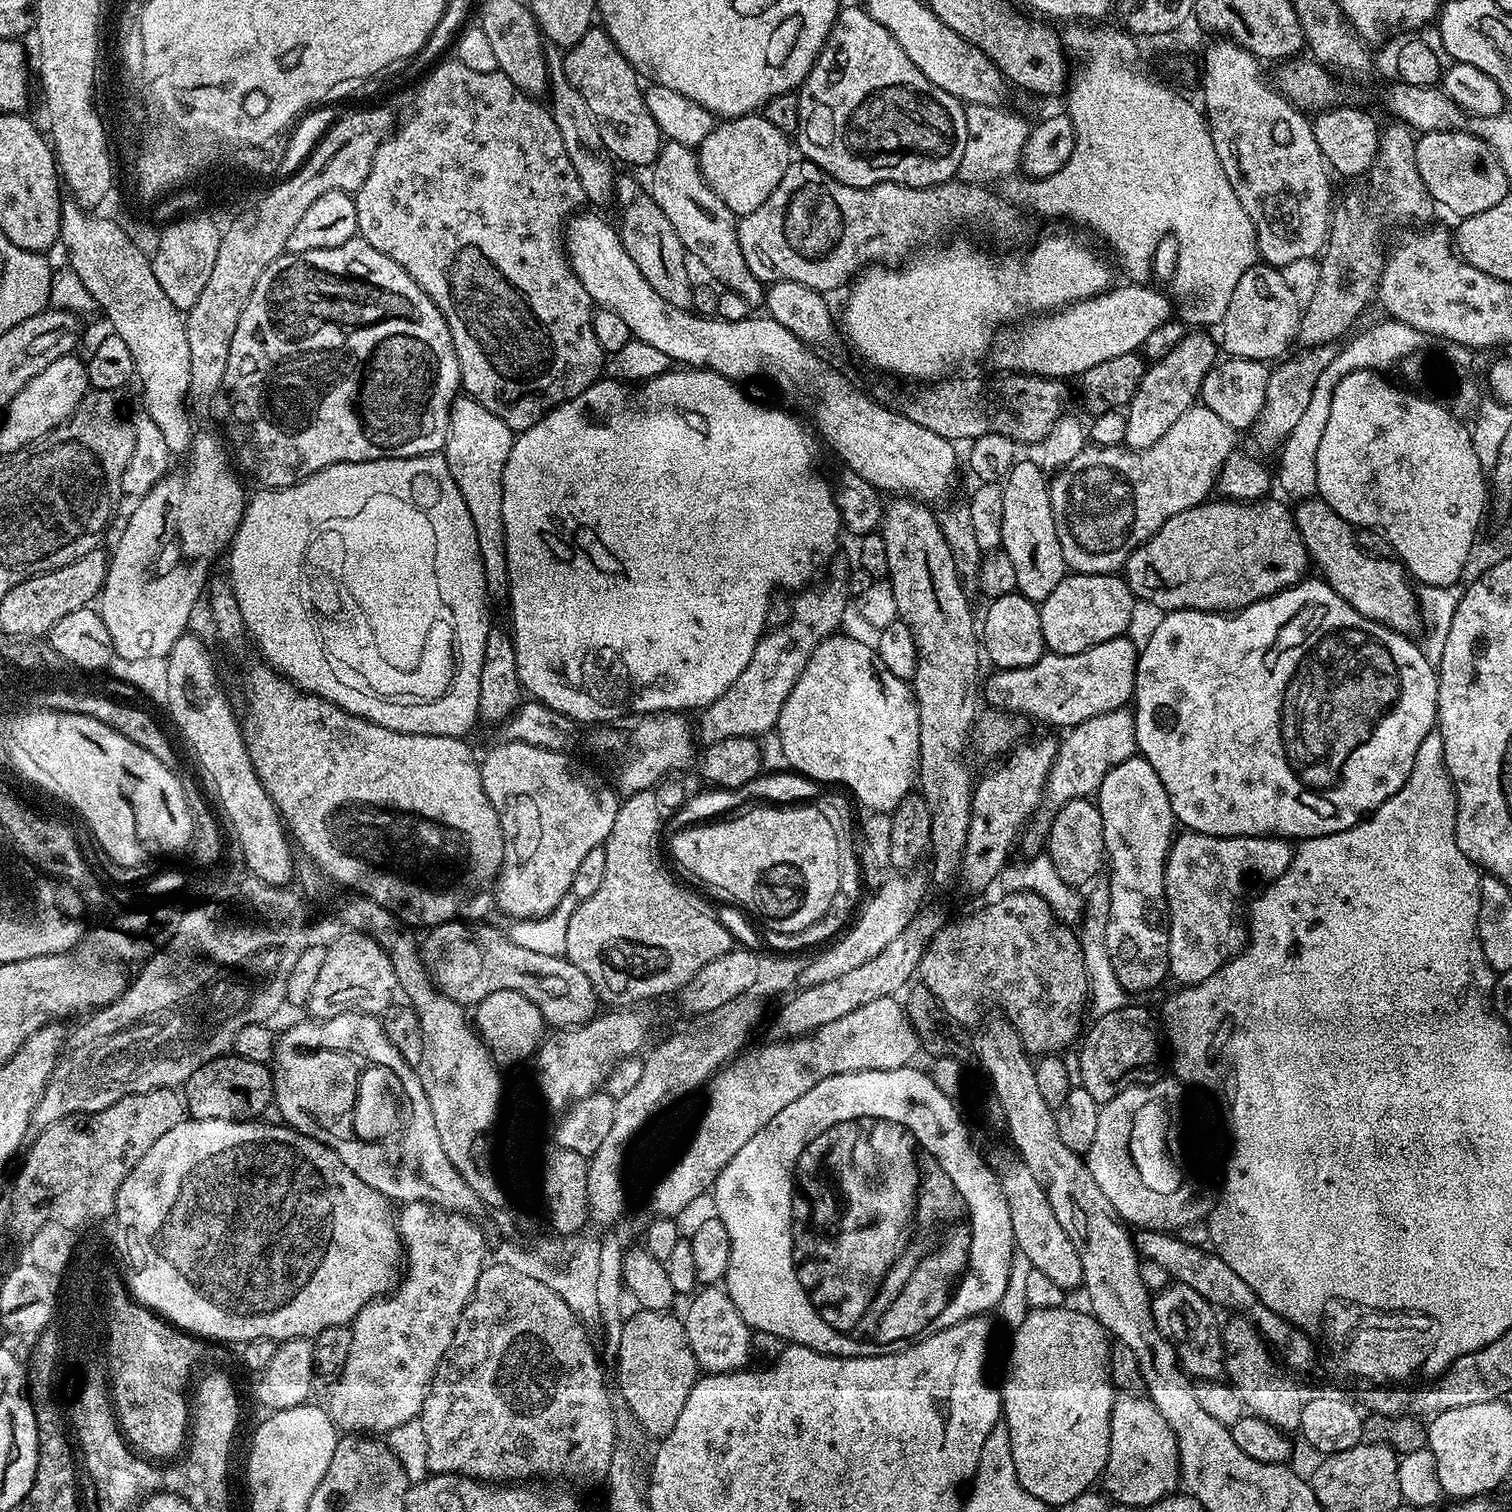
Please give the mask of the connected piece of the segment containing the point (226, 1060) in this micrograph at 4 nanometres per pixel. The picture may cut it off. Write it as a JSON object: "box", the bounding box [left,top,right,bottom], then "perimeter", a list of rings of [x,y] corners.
{"box":[183,1054,274,1121],"perimeter":[[[225,1054],[198,1066],[183,1085],[186,1112],[194,1120],[255,1121],[274,1104],[272,1073],[268,1064],[259,1064],[247,1056]]]}

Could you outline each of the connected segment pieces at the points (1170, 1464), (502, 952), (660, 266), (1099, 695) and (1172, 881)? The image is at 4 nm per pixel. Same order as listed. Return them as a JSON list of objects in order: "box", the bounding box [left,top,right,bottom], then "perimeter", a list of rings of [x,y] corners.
[{"box":[1102,1391,1180,1506],"perimeter":[[[1121,1391],[1110,1410],[1108,1461],[1102,1473],[1103,1491],[1113,1496],[1116,1504],[1146,1506],[1169,1495],[1180,1480],[1176,1439],[1158,1414],[1154,1402],[1144,1394]]]},{"box":[419,922,601,1030],"perimeter":[[[449,922],[438,924],[427,929],[428,932],[419,941],[420,958],[424,968],[429,973],[438,991],[463,1006],[476,1006],[488,995],[495,991],[516,991],[524,995],[530,1002],[536,1004],[544,1016],[545,1025],[556,1030],[573,1030],[591,1025],[597,1019],[596,1011],[600,1008],[601,997],[596,987],[578,970],[578,966],[571,964],[566,958],[546,956],[522,949],[515,945],[511,938],[500,937],[496,928],[468,929],[464,922]]]},{"box":[615,176,693,309],"perimeter":[[[620,176],[615,181],[615,199],[620,199],[624,209],[620,212],[618,231],[624,249],[634,258],[634,266],[654,286],[654,294],[658,294],[672,308],[691,309],[693,277],[688,277],[688,264],[684,261],[686,249],[675,233],[670,219],[657,206],[651,195],[632,176]]]},{"box":[984,635,1138,730],"perimeter":[[[1127,635],[1110,638],[1110,642],[1090,646],[1090,650],[1082,650],[1073,656],[1045,651],[1044,656],[1029,668],[993,671],[984,692],[992,704],[1001,700],[1016,712],[1025,712],[1048,724],[1061,724],[1061,729],[1067,730],[1103,712],[1125,707],[1135,697],[1138,644],[1136,648],[1135,642],[1128,639]]]},{"box":[1164,831,1294,986],"perimeter":[[[1181,831],[1179,836],[1173,841],[1168,851],[1168,863],[1164,866],[1164,889],[1168,895],[1168,969],[1171,979],[1177,980],[1180,986],[1195,986],[1211,980],[1212,976],[1222,965],[1226,963],[1224,956],[1224,943],[1228,940],[1228,931],[1232,928],[1232,915],[1236,912],[1236,899],[1240,896],[1240,891],[1244,888],[1244,875],[1247,872],[1257,872],[1260,876],[1265,876],[1265,881],[1271,882],[1277,876],[1281,876],[1285,870],[1292,864],[1294,848],[1287,839],[1277,838],[1275,836],[1207,836],[1201,832]]]}]

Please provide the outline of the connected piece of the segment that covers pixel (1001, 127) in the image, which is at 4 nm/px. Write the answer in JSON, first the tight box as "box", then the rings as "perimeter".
{"box":[959,103,1029,182],"perimeter":[[[969,103],[966,111],[968,114],[968,137],[962,154],[959,175],[968,182],[990,182],[988,180],[1005,177],[1017,167],[1020,148],[1028,137],[1029,121],[1024,121],[1016,112],[1003,112],[995,103],[976,104]]]}

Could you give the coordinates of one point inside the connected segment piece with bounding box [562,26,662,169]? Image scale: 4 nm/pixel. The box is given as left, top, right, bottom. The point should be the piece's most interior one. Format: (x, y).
(595, 67)

